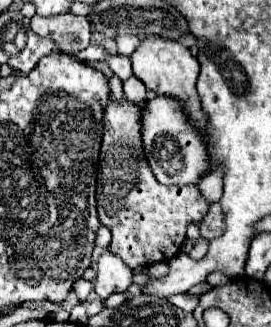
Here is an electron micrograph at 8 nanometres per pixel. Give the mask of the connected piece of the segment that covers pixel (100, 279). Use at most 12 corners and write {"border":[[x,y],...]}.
{"border":[[112,252],[98,260],[96,294],[126,292],[132,270]]}

